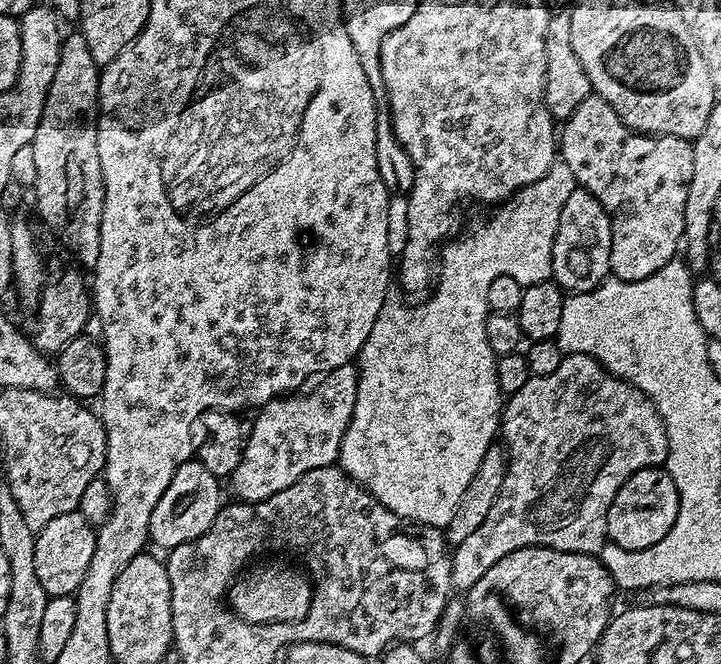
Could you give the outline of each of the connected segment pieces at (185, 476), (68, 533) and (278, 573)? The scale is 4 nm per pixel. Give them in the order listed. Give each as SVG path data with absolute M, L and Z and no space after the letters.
M193 458L178 466L178 470L174 470L174 478L170 478L170 486L166 486L166 494L158 498L154 514L150 514L149 541L163 550L171 550L206 534L222 507L220 484L217 476L210 474L199 459Z
M78 510L58 514L54 522L46 522L41 532L36 533L36 545L34 546L34 567L38 569L38 579L42 581L42 590L46 590L49 596L71 596L80 588L82 578L90 566L90 558L94 558L94 546L96 545L97 529Z
M268 564L265 568L251 568L233 580L226 597L228 607L240 619L251 624L289 624L306 618L312 601L312 582L299 567Z

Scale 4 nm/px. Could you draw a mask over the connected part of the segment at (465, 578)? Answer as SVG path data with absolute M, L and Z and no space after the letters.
M584 352L565 355L562 366L558 366L558 370L554 370L554 374L549 376L532 375L526 382L526 386L522 386L522 390L518 390L512 396L507 397L502 408L502 419L498 432L508 454L506 482L502 482L502 490L498 494L494 506L490 506L490 514L486 514L486 522L482 522L482 526L478 526L478 530L474 530L474 534L470 534L470 538L466 538L466 542L455 545L454 551L451 553L452 587L456 590L472 588L474 582L478 582L478 578L482 578L482 574L486 574L486 570L490 570L490 566L494 566L494 562L498 562L498 558L506 558L506 554L519 548L539 546L557 548L563 552L599 553L608 540L608 511L618 494L618 490L622 490L625 482L638 470L657 467L661 462L667 461L668 458L666 426L649 396L642 390L635 388L633 384L629 384L627 380L618 379L603 364L598 363L593 356L587 356Z

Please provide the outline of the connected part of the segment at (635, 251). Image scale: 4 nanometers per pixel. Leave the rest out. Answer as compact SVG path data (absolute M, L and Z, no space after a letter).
M587 96L563 121L558 132L558 156L574 174L577 185L585 188L602 206L610 210L612 217L612 245L610 246L611 275L618 280L638 282L650 278L662 266L677 259L684 239L684 219L686 218L686 190L690 190L690 174L694 174L694 154L689 141L673 136L646 136L633 132L622 122L601 96Z

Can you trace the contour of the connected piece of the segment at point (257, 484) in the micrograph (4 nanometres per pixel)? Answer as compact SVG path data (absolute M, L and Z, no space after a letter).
M355 363L343 364L332 372L323 373L307 390L278 396L258 409L255 413L256 421L250 424L250 431L244 441L242 458L238 466L234 466L230 477L232 492L236 495L233 497L237 501L257 504L259 500L278 494L278 490L294 486L294 482L298 482L298 478L302 478L310 470L333 466L339 461L342 438L350 426L350 418L354 414L354 402L358 398L357 375L358 368Z

